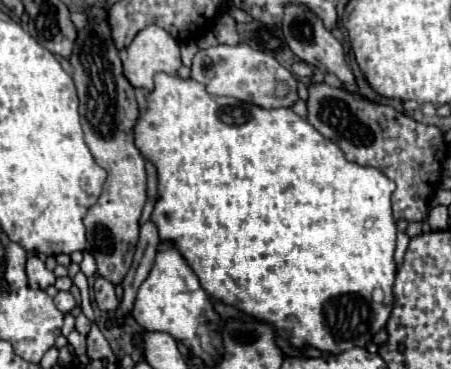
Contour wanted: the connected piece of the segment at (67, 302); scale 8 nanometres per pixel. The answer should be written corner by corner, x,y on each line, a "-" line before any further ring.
58,292
56,294
56,298
54,298
54,304
56,304
56,308
60,310
60,312
70,312
74,306
76,306
76,302
74,302
74,296
70,294
70,292

